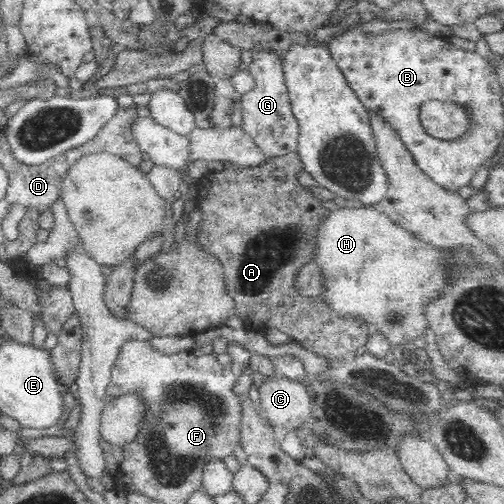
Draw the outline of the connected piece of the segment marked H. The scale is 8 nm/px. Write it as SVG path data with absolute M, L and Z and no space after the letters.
M342 207L332 211L320 226L316 262L324 270L324 284L328 288L320 296L340 315L362 317L368 324L374 324L374 328L378 328L380 333L384 332L384 337L392 345L414 342L416 338L423 338L429 328L424 302L436 298L446 286L444 270L438 268L436 262L448 260L450 256L452 253L444 257L434 246L426 245L410 232L403 230L390 221L380 209Z

